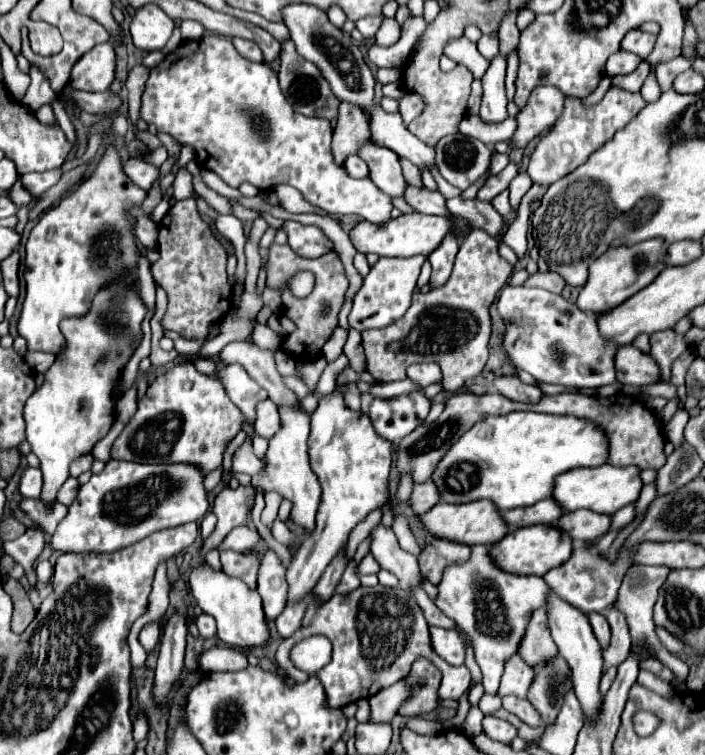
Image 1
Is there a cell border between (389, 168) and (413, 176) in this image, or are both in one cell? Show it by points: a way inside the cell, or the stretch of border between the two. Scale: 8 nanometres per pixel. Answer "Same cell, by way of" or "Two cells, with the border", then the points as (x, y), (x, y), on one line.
Two cells, with the border (399, 159), (400, 166), (403, 170), (403, 175), (405, 176), (405, 179), (408, 181), (408, 185)

